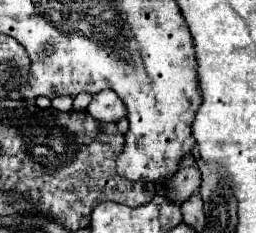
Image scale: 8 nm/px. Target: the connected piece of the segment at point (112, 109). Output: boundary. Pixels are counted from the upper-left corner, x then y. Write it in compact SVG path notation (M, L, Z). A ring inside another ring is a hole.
M106 89L102 93L92 95L92 101L86 111L98 121L120 121L126 113L126 107L114 91Z

